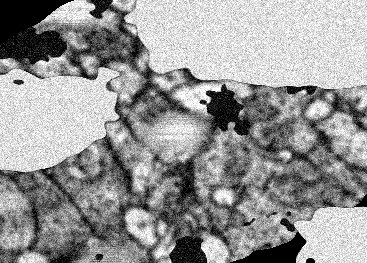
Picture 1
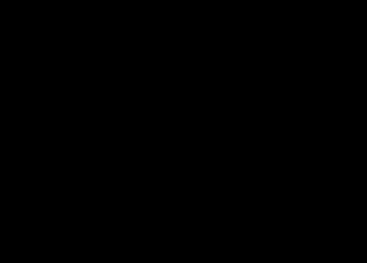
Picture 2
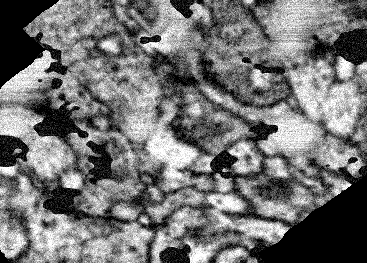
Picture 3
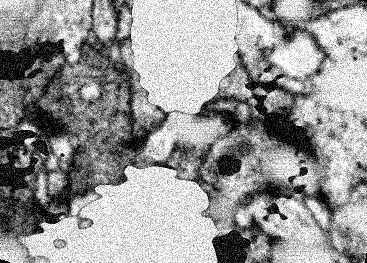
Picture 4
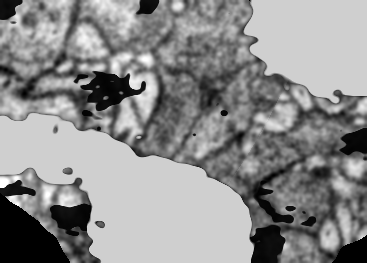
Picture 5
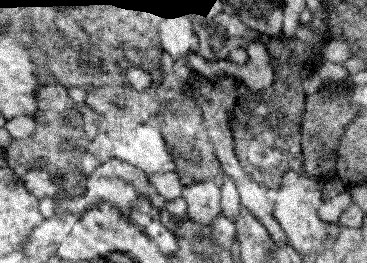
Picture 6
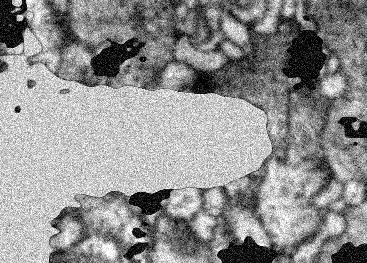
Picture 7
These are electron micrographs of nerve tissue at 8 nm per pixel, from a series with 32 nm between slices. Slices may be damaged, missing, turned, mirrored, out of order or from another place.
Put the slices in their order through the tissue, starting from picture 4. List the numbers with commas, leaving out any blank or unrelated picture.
4, 7, 3, 6, 1, 5

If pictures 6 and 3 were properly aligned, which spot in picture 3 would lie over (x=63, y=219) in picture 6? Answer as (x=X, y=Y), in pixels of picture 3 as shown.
(x=165, y=222)

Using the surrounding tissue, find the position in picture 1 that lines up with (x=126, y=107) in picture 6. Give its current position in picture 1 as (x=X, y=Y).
(x=226, y=166)

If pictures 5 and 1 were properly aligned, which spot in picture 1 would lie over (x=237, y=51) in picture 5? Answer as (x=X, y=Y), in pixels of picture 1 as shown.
(x=223, y=204)

